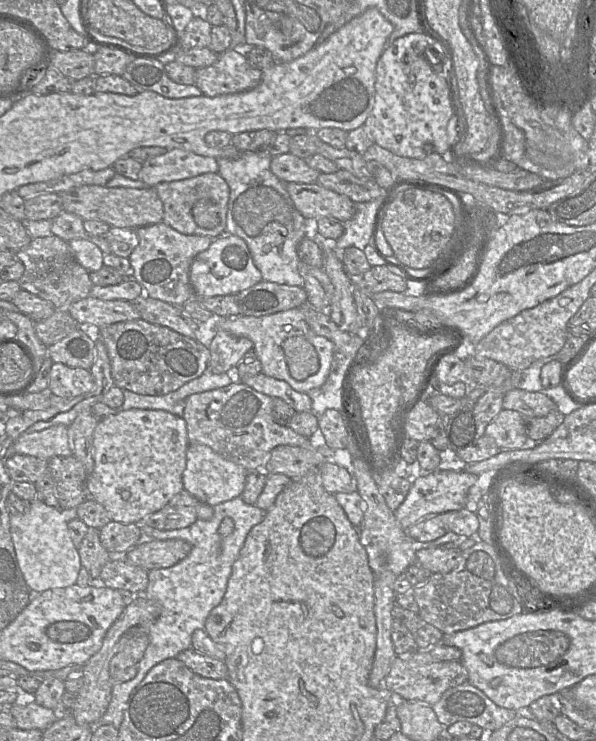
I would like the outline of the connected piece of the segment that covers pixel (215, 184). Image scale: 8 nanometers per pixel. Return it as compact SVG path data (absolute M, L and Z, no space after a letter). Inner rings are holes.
M205 173L189 179L162 182L155 186L155 191L163 203L164 216L162 222L179 233L208 236L211 239L216 239L225 232L230 190L225 180L218 173ZM201 199L209 199L217 207L219 223L214 228L201 228L193 219L192 208L194 204Z

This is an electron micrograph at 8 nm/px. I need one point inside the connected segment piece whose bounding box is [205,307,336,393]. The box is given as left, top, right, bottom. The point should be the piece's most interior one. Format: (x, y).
(288, 349)

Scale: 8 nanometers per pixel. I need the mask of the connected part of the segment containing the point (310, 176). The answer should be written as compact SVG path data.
M291 153L272 157L271 172L284 183L316 183L320 172L311 168L307 161Z

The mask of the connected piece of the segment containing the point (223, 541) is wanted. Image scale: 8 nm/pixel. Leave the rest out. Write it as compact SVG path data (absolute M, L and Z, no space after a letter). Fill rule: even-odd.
M241 496L217 504L213 510L211 519L197 519L192 525L181 529L158 530L144 523L140 524L144 540L181 539L192 546L190 554L174 566L148 571L148 585L143 596L158 602L162 611L150 626L149 645L142 659L137 663L138 669L142 669L145 675L159 662L177 658L181 651L192 649L193 632L204 629L209 613L222 601L232 566L239 556L246 537L252 527L264 519L266 513L255 504L245 503ZM225 517L233 520L234 530L229 536L222 538L218 528Z

